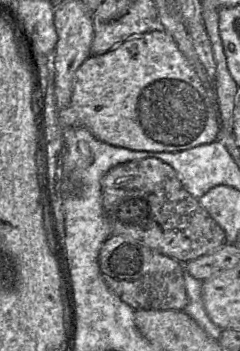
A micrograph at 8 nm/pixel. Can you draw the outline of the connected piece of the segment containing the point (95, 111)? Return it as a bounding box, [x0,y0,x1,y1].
[59,26,219,152]

